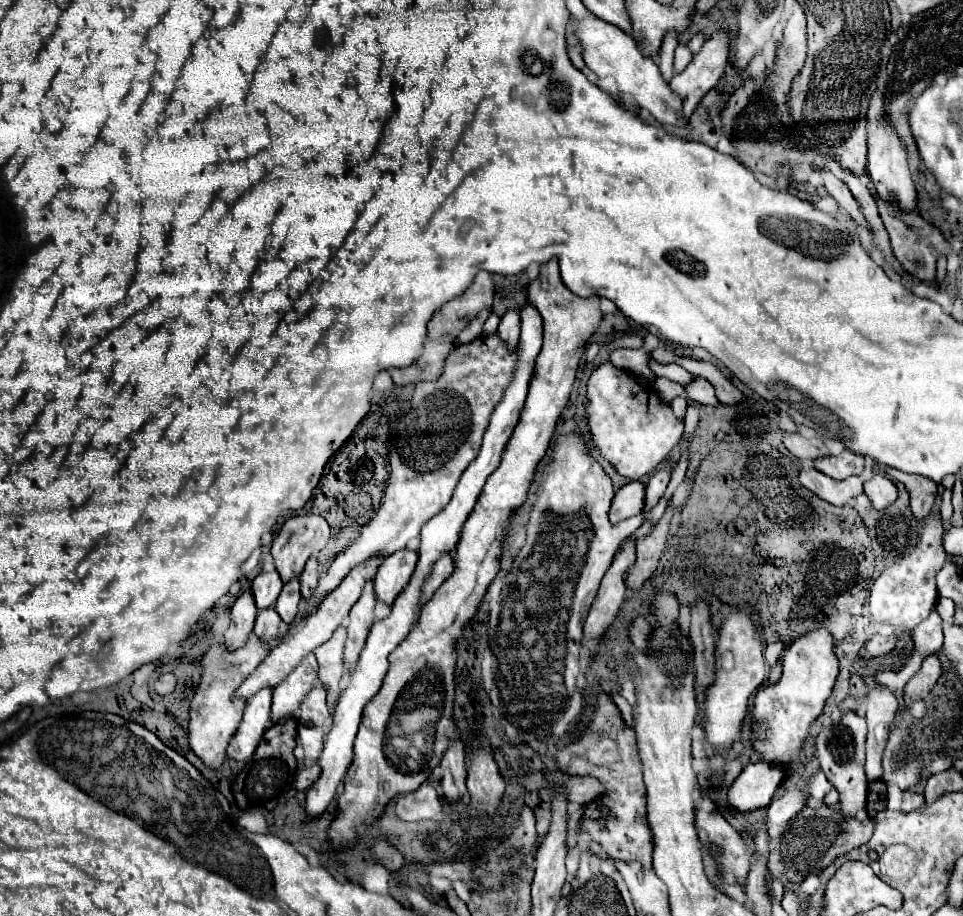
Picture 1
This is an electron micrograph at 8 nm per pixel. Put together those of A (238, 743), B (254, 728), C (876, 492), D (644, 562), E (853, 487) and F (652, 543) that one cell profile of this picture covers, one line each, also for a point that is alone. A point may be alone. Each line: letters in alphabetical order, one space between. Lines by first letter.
A B
C
D F
E

